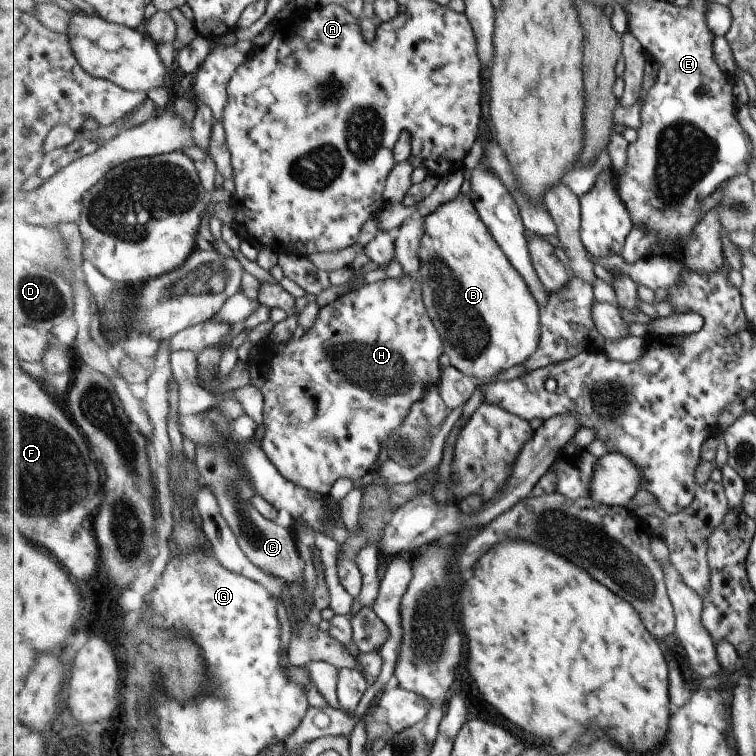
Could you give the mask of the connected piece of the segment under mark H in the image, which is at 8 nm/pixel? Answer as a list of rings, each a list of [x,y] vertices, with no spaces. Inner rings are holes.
[[[403,274],[392,279],[380,279],[374,283],[367,283],[358,290],[348,291],[321,307],[313,326],[298,340],[273,343],[268,341],[268,346],[273,347],[272,359],[269,362],[267,381],[261,387],[263,394],[263,426],[264,437],[261,440],[261,447],[267,456],[274,462],[274,465],[282,472],[287,480],[301,485],[310,491],[318,492],[326,498],[339,478],[363,478],[374,467],[381,446],[392,433],[402,426],[407,415],[410,414],[414,404],[423,398],[430,384],[439,386],[442,380],[442,366],[439,364],[441,354],[445,353],[445,342],[440,336],[438,328],[435,328],[426,304],[423,300],[422,284],[419,277],[410,277]]]

